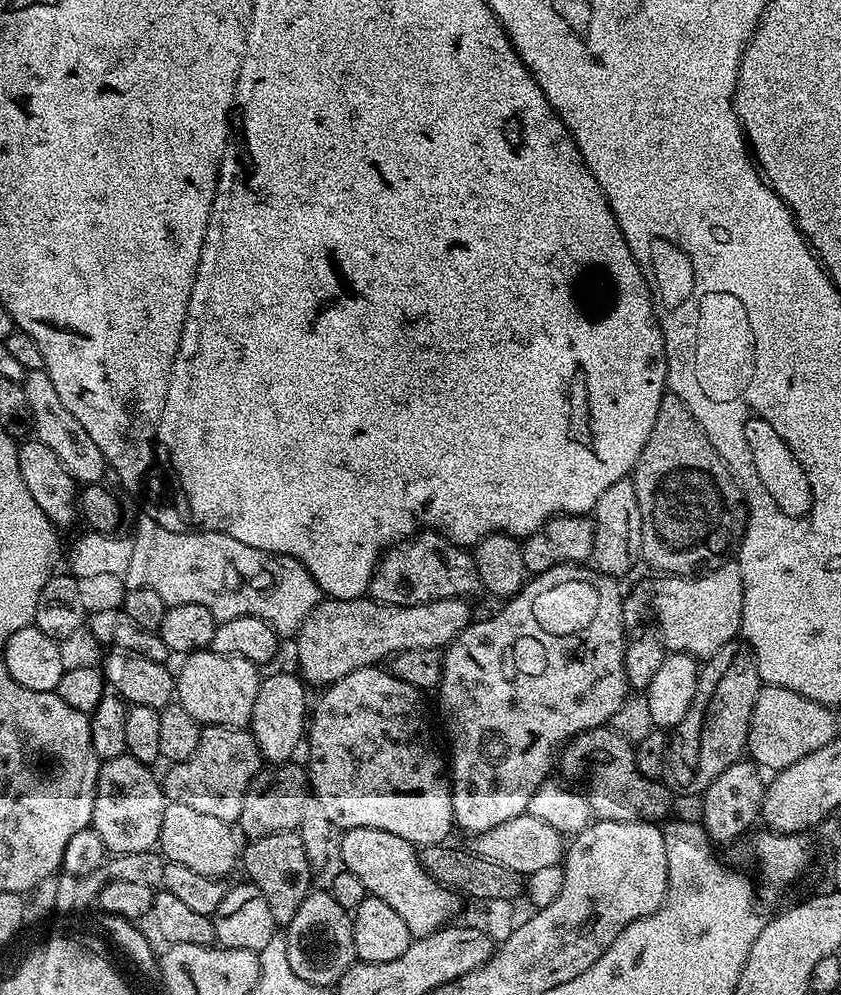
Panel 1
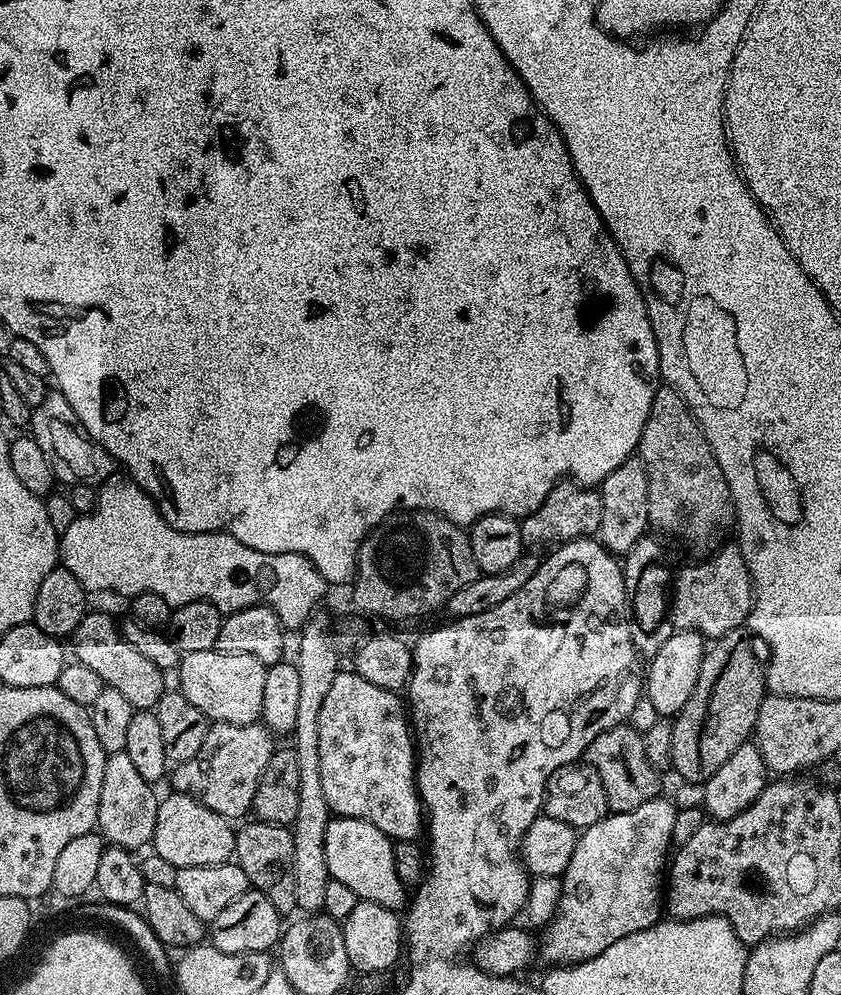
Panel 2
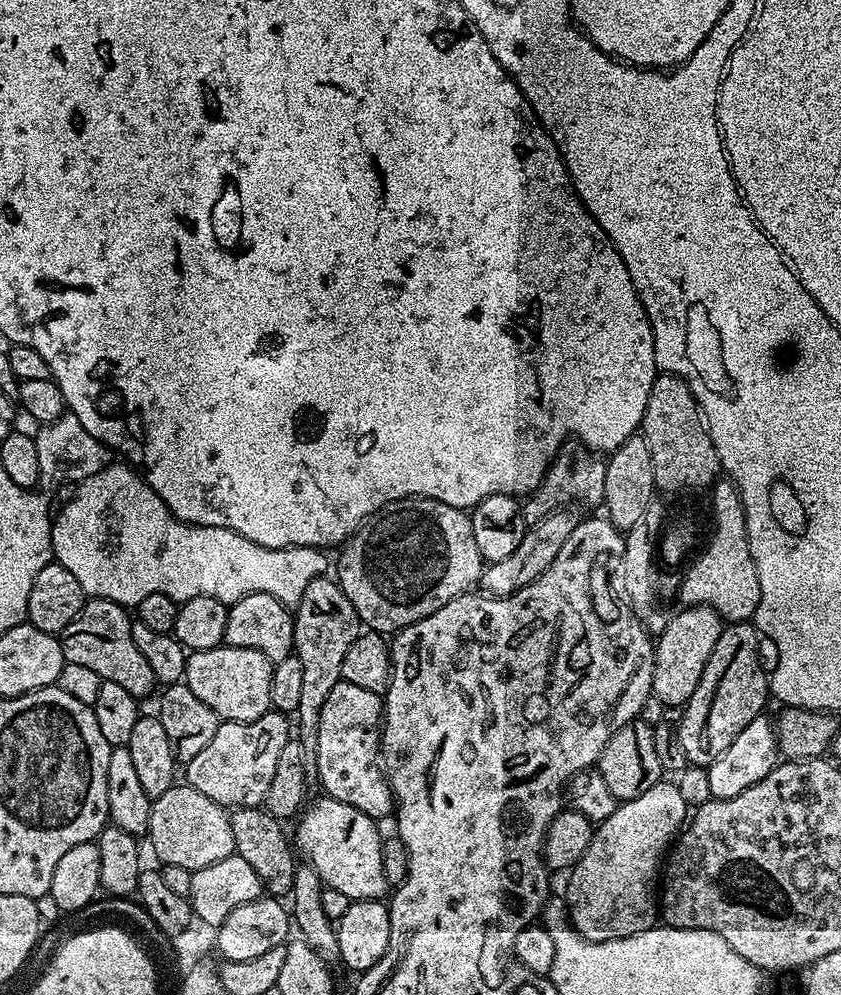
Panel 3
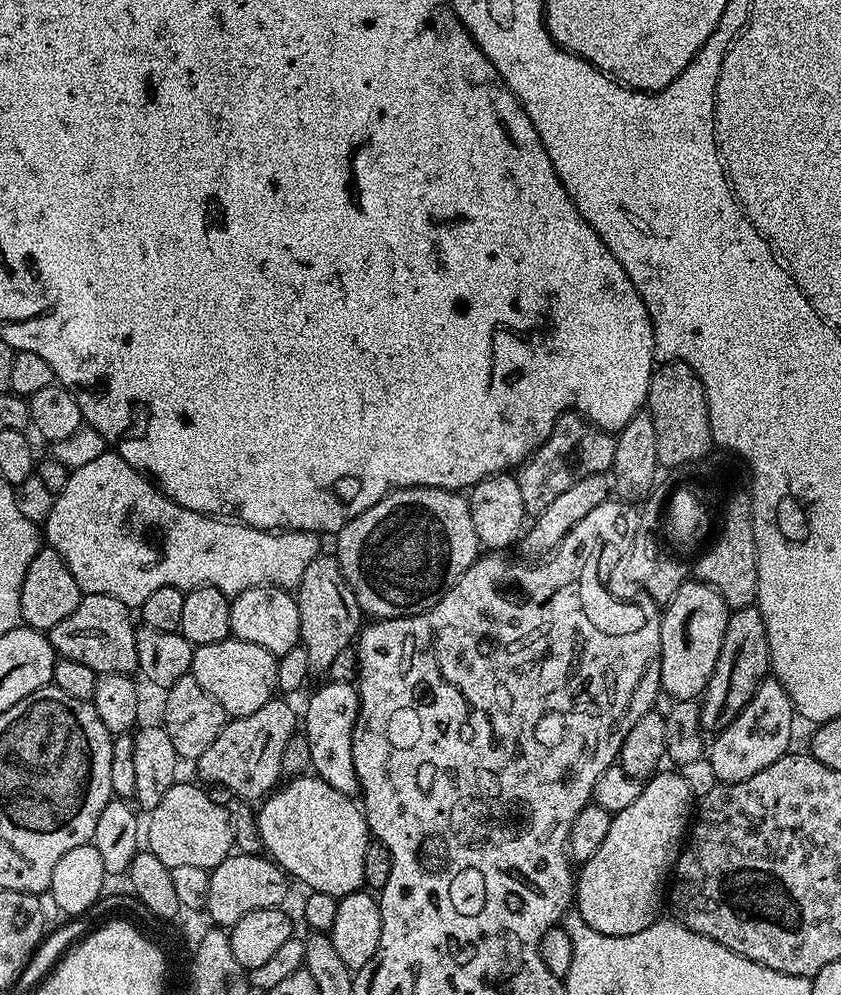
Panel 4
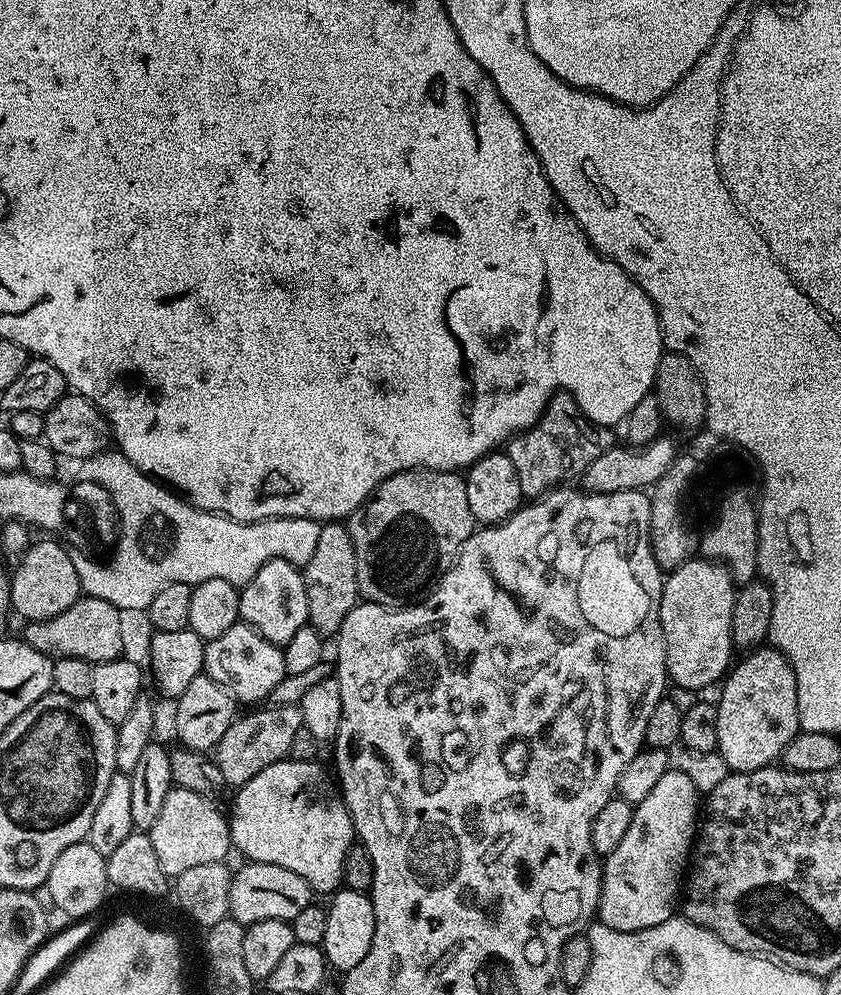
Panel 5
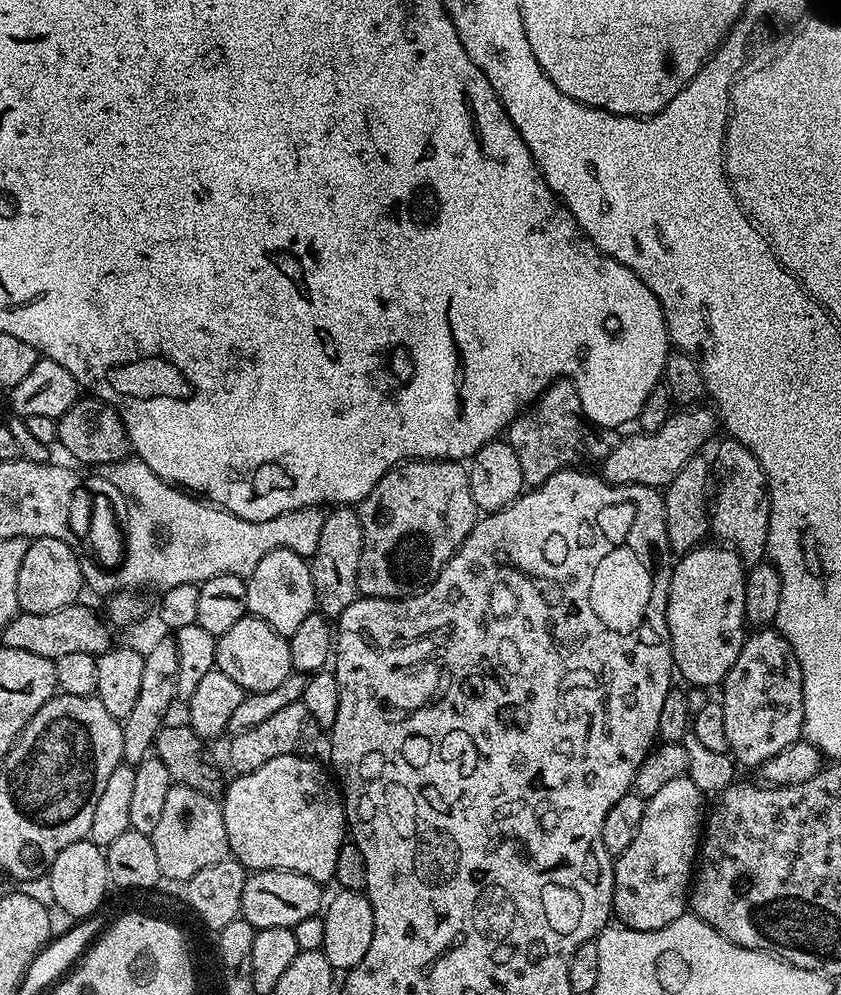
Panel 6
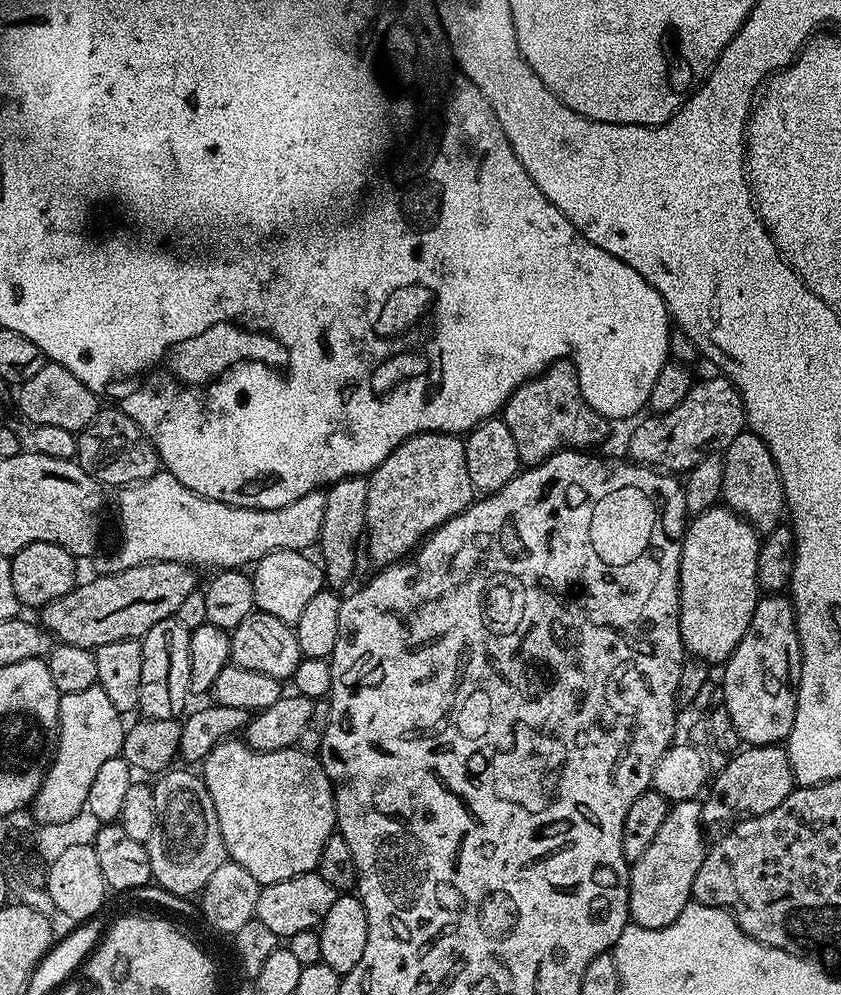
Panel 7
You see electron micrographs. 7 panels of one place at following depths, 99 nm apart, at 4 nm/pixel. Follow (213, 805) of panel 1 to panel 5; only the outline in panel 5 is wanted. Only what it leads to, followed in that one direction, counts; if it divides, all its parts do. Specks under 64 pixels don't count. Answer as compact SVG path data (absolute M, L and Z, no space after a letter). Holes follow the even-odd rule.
M290 704L264 707L249 711L252 712L249 716L241 715L233 719L226 734L222 734L222 738L216 743L214 763L221 771L225 785L246 784L271 764L276 764L287 757L294 734L302 725L300 709ZM260 710L261 712L256 712Z

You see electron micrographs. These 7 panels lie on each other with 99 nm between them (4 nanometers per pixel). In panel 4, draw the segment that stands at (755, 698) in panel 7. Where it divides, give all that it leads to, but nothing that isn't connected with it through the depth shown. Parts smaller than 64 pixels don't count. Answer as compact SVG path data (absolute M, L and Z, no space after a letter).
M765 678L761 680L760 685L754 690L754 694L750 698L750 702L746 702L743 710L733 718L733 720L725 724L723 728L715 733L716 741L711 741L710 747L707 749L706 758L710 762L710 766L714 766L714 774L717 781L722 784L733 784L734 782L746 782L746 778L754 778L754 774L758 774L758 770L766 770L766 766L770 766L774 762L778 762L778 758L789 755L792 744L792 720L794 721L794 709L792 699L788 697L788 691L780 685L780 681L775 678Z

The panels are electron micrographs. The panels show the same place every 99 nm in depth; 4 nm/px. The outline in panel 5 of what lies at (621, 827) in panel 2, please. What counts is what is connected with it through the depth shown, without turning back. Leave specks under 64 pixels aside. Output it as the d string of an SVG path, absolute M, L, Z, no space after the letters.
M670 768L664 772L654 789L650 790L650 794L633 807L626 834L622 834L622 840L602 860L599 923L619 932L637 932L666 922L677 911L682 881L685 879L686 869L694 852L694 841L698 836L698 799L700 793L685 772L679 768Z

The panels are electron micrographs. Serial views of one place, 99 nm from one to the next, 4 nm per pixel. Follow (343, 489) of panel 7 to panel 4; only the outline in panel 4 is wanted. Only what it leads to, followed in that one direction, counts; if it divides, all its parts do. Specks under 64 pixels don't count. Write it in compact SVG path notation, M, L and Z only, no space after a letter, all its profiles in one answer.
M335 555L316 556L314 562L306 566L306 574L302 574L294 595L298 606L300 644L306 650L306 658L310 658L309 669L313 673L327 673L334 658L338 658L338 654L349 651L350 645L362 628L361 610L356 605L354 594L342 574Z

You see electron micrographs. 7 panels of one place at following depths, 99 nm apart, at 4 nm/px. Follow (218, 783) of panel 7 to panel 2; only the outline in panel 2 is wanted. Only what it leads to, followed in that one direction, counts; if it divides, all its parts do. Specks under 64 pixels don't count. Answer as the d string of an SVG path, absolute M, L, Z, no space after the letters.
M342 816L329 819L326 826L326 866L329 877L346 882L359 899L378 902L378 906L393 910L405 907L406 886L394 868L393 841L370 822Z

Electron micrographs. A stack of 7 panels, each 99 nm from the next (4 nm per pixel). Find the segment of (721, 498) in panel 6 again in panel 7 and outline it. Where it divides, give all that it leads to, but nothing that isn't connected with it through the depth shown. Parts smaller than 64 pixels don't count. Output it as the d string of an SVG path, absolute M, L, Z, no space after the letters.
M745 430L739 432L736 439L723 449L722 459L724 465L720 494L723 507L739 516L761 537L769 536L773 530L781 527L786 505L784 487L768 448L752 431Z

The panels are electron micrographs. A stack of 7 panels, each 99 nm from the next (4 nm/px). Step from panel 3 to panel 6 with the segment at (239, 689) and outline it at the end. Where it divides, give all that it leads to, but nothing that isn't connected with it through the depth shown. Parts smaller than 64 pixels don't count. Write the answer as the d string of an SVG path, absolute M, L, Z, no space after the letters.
M249 614L238 618L238 622L234 622L234 626L230 626L230 630L216 641L215 671L238 682L245 693L274 690L294 672L288 637L278 634L278 630L257 616Z

